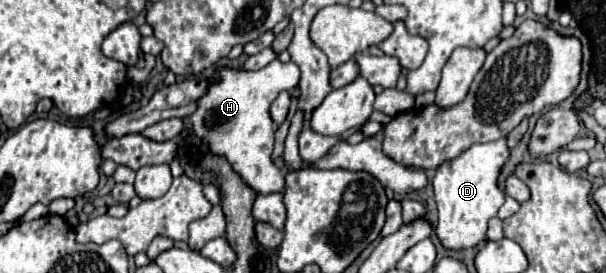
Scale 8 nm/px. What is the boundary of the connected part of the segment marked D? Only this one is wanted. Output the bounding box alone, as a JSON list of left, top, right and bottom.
[433,139,509,251]

